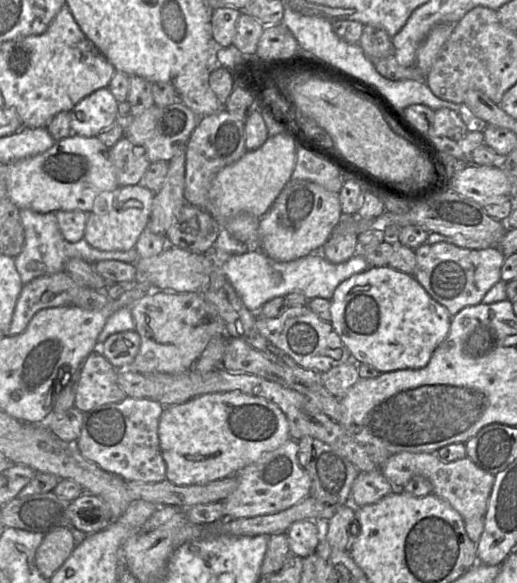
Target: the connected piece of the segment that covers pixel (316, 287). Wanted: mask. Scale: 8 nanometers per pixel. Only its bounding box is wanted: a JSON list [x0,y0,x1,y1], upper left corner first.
[211,249,370,313]

